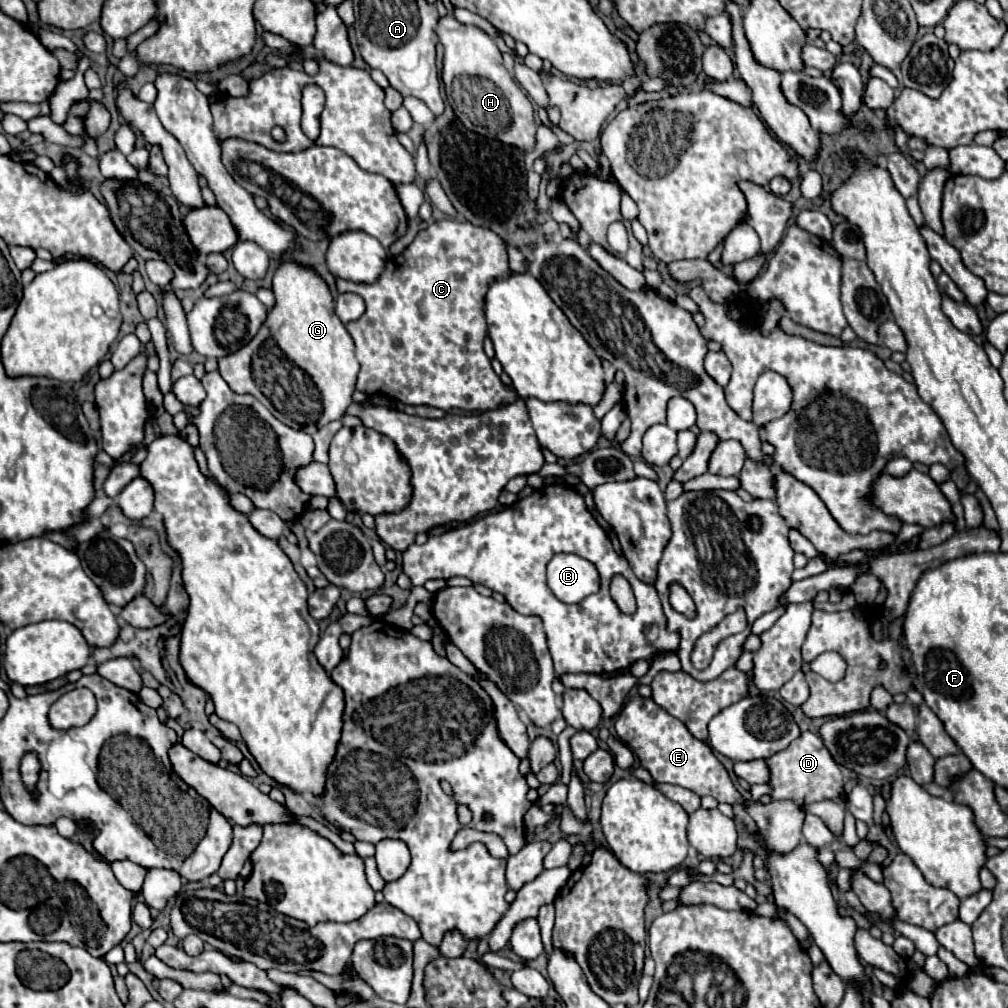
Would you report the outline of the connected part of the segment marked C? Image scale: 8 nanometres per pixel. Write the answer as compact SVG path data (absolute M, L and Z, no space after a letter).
M446 218L420 230L416 240L402 254L388 258L386 270L378 282L358 284L338 278L338 292L354 292L366 302L362 318L346 326L356 344L356 358L360 362L356 390L368 396L384 394L410 406L432 406L446 412L484 412L514 402L516 394L500 382L482 350L482 342L486 338L484 294L492 280L506 278L508 272L504 242L498 234L488 228L474 226L472 222Z

